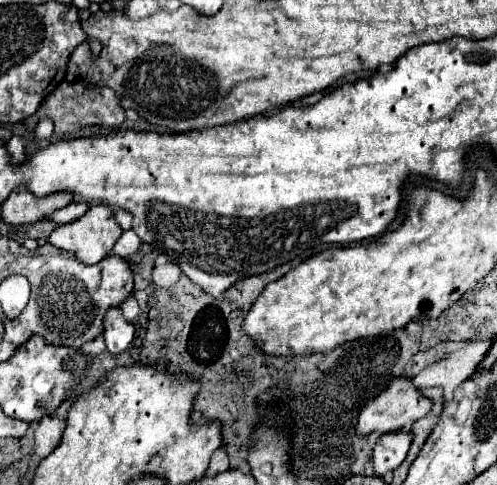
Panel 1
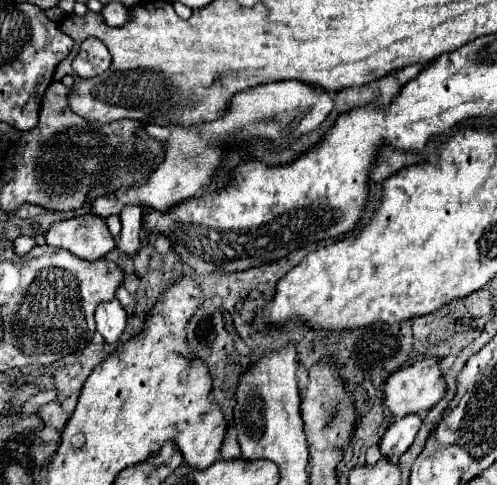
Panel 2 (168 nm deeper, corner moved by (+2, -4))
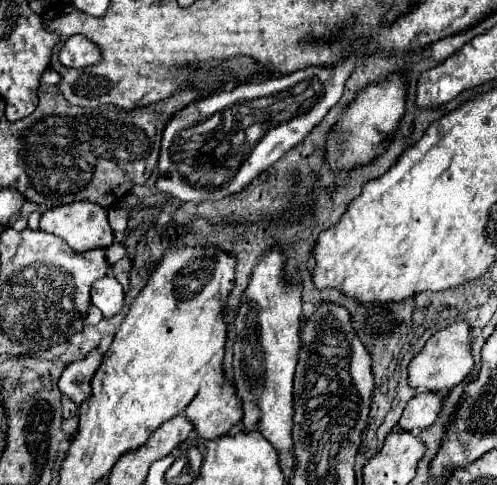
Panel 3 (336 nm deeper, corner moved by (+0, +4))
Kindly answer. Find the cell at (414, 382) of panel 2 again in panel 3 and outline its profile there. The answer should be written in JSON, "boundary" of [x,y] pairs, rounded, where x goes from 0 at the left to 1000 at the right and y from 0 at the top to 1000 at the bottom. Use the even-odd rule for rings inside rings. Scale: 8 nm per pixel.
{"boundary":[[[915,664],[883,685],[875,685],[851,722],[823,746],[819,755],[819,788],[827,800],[843,800],[847,808],[871,808],[879,816],[895,816],[907,800],[928,792],[936,775],[952,759],[952,734],[948,734],[948,705],[944,705],[948,676],[940,664]]]}

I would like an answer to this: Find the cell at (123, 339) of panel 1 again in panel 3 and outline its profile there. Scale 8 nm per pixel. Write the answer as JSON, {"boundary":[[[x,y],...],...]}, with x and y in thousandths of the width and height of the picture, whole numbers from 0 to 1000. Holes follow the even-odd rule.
{"boundary":[[[211,569],[195,577],[195,586],[187,586],[183,623],[207,643],[207,656],[227,656],[247,635],[247,610],[252,606],[243,586],[231,573]]]}

